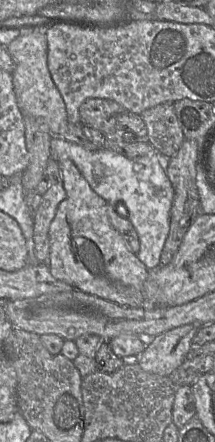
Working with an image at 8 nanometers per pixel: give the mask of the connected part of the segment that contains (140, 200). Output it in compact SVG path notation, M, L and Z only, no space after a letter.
M53 137L50 143L50 149L51 149L51 158L54 158L59 162L64 160L71 160L79 169L79 171L81 172L85 180L88 182L92 190L96 194L98 194L101 198L103 198L105 201L107 201L108 204L116 206L117 203L123 203L125 205L128 211L128 219L130 220L133 227L135 228L140 241L140 249L137 253L137 257L144 263L144 265L150 271L156 269L160 265L162 250L164 248L166 239L170 231L170 211L171 211L171 207L174 200L174 189L165 171L165 159L170 159L170 158L165 158L156 152L156 153L148 153L147 155L142 157L128 159L125 156L106 148L99 148L95 151L89 151L80 145L67 141L65 138L62 138L62 137Z

